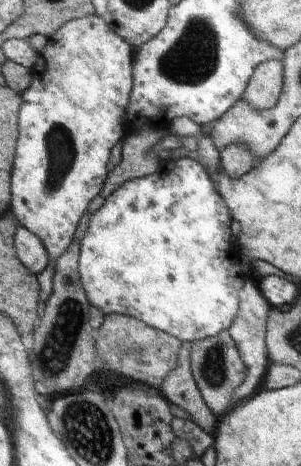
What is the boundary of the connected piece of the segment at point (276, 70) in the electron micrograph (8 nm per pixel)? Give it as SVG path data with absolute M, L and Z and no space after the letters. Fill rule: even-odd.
M267 60L257 64L241 100L261 111L274 108L283 90L283 72L282 60Z

